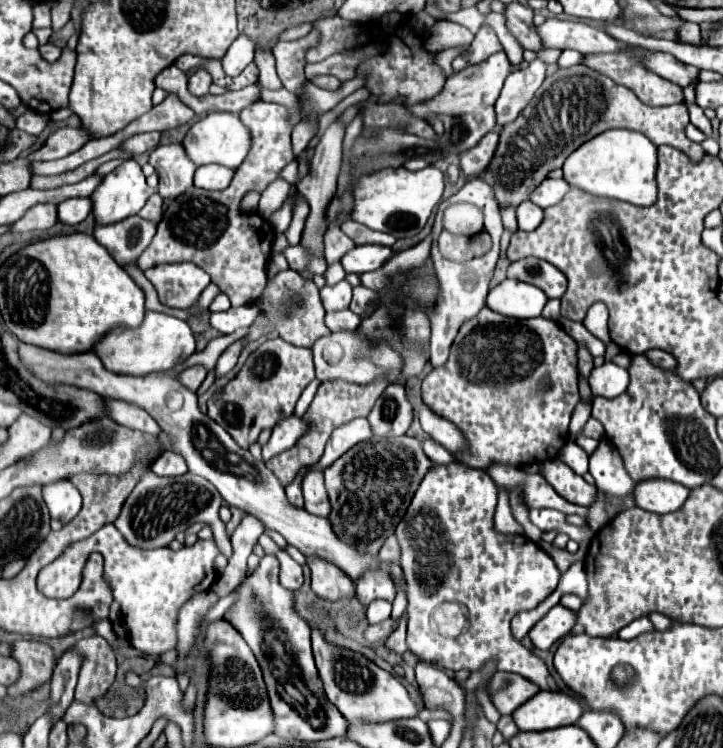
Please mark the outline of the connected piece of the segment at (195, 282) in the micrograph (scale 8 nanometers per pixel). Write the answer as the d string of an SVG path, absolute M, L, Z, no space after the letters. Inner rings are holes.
M192 262L152 266L144 276L154 284L162 304L182 310L190 308L210 284L210 276Z

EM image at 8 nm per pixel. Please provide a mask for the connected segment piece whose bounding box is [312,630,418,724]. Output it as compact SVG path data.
M312 630L312 650L314 650L316 668L324 682L328 700L342 712L342 716L348 722L384 724L384 722L418 716L418 706L410 698L404 684L398 678L394 678L390 672L378 668L374 662L370 662L362 654L330 646L328 642L324 642L318 630Z

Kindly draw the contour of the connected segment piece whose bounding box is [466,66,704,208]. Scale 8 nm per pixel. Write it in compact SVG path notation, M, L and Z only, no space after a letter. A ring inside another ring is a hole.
M584 66L564 68L548 76L520 116L500 130L500 142L488 168L482 174L466 176L466 180L486 180L498 196L500 208L516 208L516 204L530 200L530 192L534 192L538 182L546 180L552 170L562 168L564 160L578 146L610 128L638 130L646 134L652 144L674 146L698 162L704 156L704 150L700 144L686 138L684 126L688 122L688 108L684 104L652 108L642 104L626 86L614 84L608 76Z

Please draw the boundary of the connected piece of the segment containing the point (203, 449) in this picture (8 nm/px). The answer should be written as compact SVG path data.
M238 332L232 336L214 338L212 342L208 342L208 346L202 352L194 352L184 364L180 364L168 372L154 372L154 374L146 374L146 376L110 372L104 368L104 364L100 362L100 358L94 352L60 354L54 350L46 350L46 348L18 342L18 356L20 356L22 364L26 364L26 368L30 368L30 372L34 376L38 376L42 382L92 390L104 398L124 400L124 402L130 402L130 404L144 408L158 422L158 426L166 432L166 436L170 440L170 450L180 454L186 460L188 472L198 474L198 476L206 478L208 482L212 482L230 506L242 508L248 514L254 514L256 518L260 518L266 524L266 528L280 532L286 538L286 542L290 546L296 546L304 556L316 554L320 558L326 558L326 560L334 562L336 566L340 566L350 578L358 580L368 568L378 566L376 560L372 556L360 556L352 546L338 540L336 534L332 532L328 518L318 518L318 516L308 514L306 510L290 506L290 502L286 500L286 494L284 494L284 486L264 466L264 462L256 462L248 450L234 444L230 434L226 434L220 428L220 424L216 424L214 420L210 420L210 416L200 412L196 394L188 392L176 380L176 374L188 366L214 368L218 358L212 358L212 356L222 354L222 350L228 348L228 344L238 340L238 338L240 338Z

